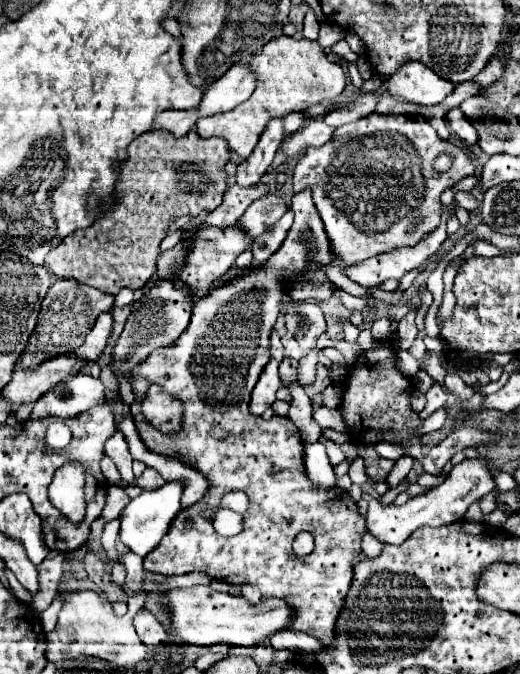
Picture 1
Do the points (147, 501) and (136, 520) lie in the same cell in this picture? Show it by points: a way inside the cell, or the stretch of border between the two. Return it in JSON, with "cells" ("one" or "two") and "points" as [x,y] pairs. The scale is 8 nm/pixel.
{"cells":"one","points":[[144,511]]}

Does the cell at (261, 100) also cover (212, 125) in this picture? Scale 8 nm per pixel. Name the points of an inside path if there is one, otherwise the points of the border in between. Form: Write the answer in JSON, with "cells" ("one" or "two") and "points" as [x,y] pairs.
{"cells":"one","points":[[245,120]]}

